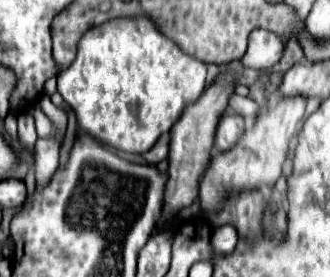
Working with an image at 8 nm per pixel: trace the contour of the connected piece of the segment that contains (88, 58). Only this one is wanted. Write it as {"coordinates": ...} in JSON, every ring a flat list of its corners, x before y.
{"coordinates":[[120,17,88,29,78,43,74,63,58,75,58,93,74,109,78,125,102,143,124,153,146,153,156,139,170,131,182,111,192,105,204,91,206,63,186,55,178,45,168,41,148,17]]}

